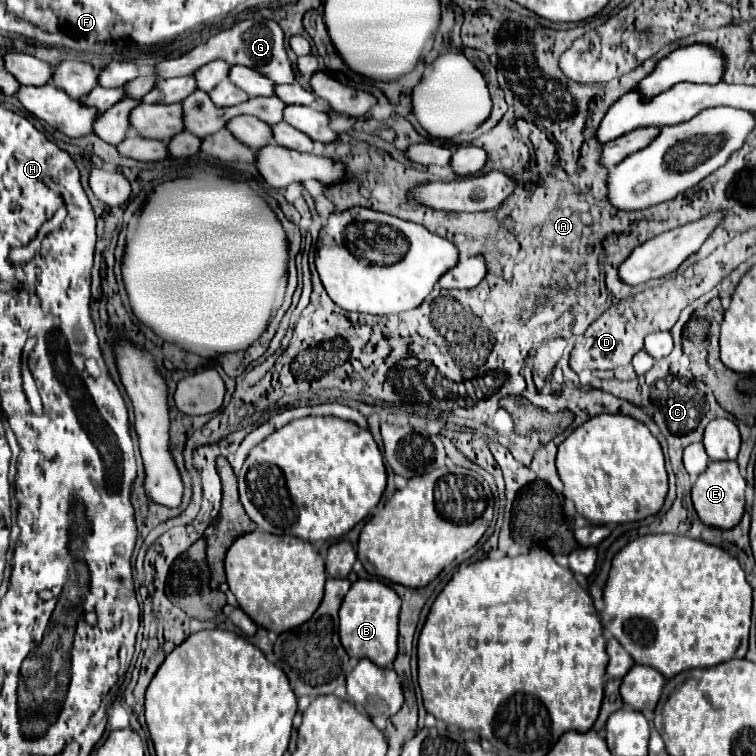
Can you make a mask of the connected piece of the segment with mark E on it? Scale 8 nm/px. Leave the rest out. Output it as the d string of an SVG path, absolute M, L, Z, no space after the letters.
M725 460L725 462L709 462L707 470L697 478L693 486L693 506L701 518L703 524L729 530L737 526L745 512L745 478L739 472L737 462Z

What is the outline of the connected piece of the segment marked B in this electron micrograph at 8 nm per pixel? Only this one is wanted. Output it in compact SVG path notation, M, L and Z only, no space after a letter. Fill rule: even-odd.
M357 580L343 598L339 610L339 638L351 658L369 658L381 668L393 664L397 656L397 622L401 598L379 580Z

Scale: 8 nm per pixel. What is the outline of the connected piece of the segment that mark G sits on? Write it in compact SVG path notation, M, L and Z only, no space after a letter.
M255 16L251 20L243 20L239 24L235 24L233 28L219 32L217 36L209 38L205 44L189 50L187 54L175 58L175 60L165 60L161 64L155 66L153 74L159 78L167 78L167 76L185 76L187 72L195 74L203 64L213 62L213 60L225 60L231 66L233 64L241 64L241 66L249 66L253 70L257 70L259 74L267 76L269 80L277 82L277 84L291 84L295 80L295 72L291 68L291 62L287 58L287 50L285 50L285 42L283 42L283 32L279 28L277 22L273 20L263 20L261 16Z

